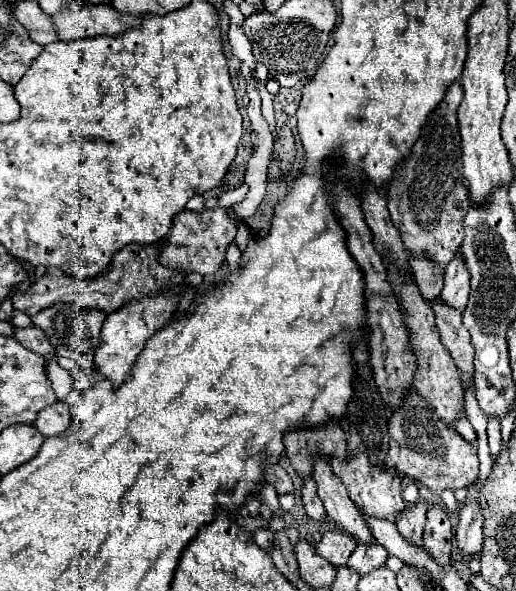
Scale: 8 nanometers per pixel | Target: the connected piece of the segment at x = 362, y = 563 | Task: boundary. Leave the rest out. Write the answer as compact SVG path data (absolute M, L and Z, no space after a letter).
M362 543L354 549L354 553L350 555L348 567L356 569L360 575L366 575L378 567L384 565L384 561L388 559L388 553L384 551L384 547L380 547L380 543L370 543L368 547L364 547Z

